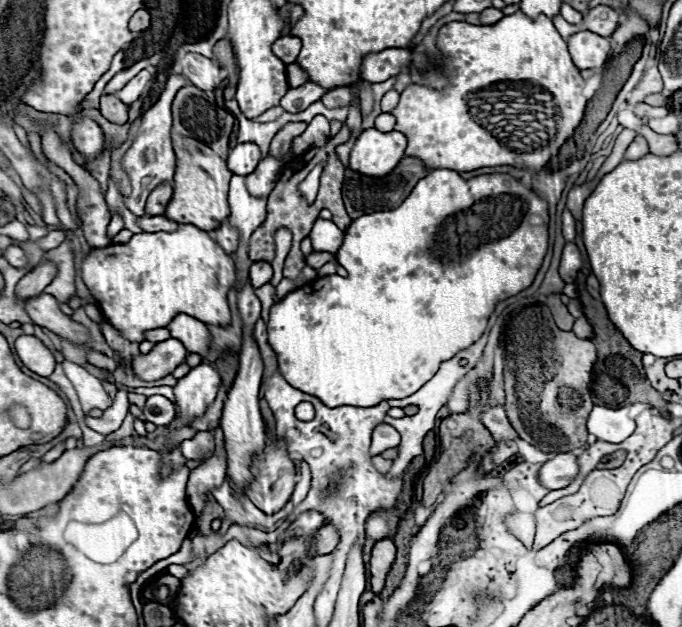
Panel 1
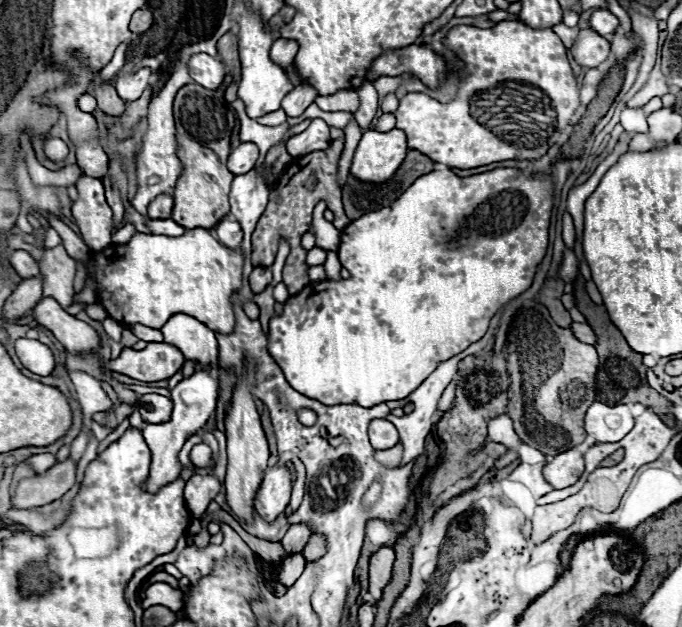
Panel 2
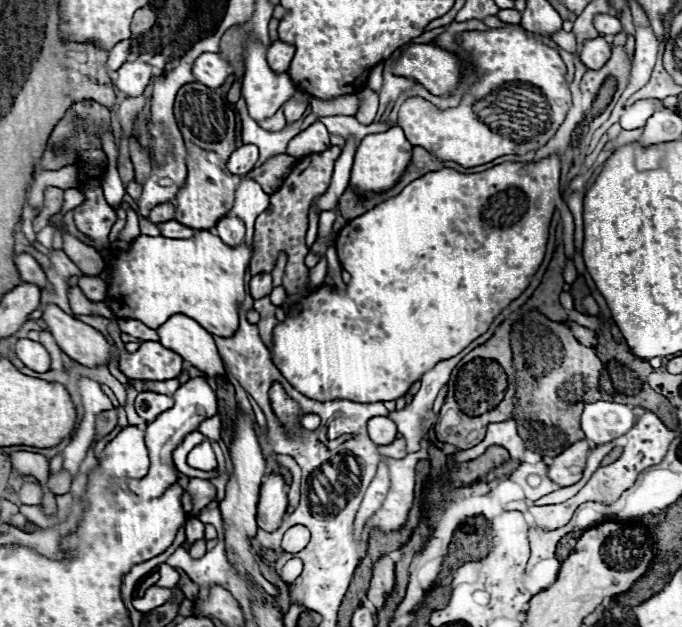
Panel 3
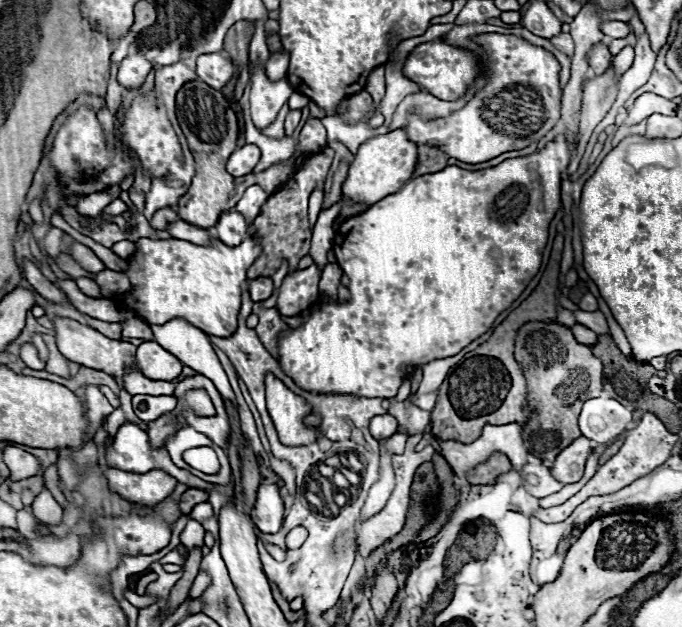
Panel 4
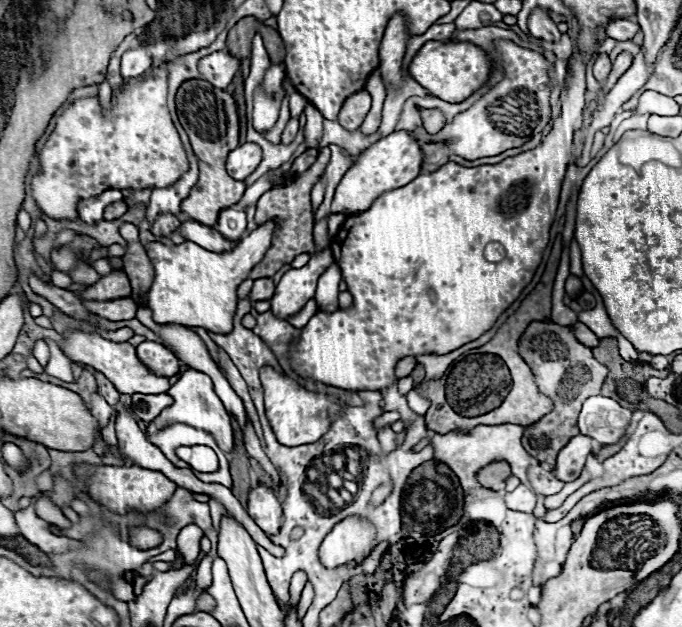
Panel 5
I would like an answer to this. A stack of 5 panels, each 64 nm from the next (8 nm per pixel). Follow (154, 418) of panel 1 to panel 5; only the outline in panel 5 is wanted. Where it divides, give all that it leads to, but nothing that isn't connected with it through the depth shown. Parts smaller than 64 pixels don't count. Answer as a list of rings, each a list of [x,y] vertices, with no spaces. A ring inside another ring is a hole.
[[[160,394],[160,396],[132,396],[132,412],[144,420],[144,422],[152,422],[156,416],[160,416],[162,410],[170,408],[174,404],[172,396],[168,394]]]

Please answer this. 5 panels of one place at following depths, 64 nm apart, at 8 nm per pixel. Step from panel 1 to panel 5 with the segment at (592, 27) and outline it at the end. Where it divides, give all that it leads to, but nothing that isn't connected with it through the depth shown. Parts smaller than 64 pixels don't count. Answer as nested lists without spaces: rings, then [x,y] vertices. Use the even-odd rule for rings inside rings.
[[[616,20],[606,26],[606,36],[614,38],[614,40],[630,40],[630,38],[634,38],[636,30],[638,30],[638,24],[634,24],[634,22]]]

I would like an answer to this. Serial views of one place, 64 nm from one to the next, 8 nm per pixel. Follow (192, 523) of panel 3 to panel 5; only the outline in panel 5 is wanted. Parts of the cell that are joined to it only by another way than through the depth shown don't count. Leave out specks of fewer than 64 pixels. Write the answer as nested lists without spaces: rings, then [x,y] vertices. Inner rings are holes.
[[[188,524],[178,534],[178,552],[182,556],[182,564],[192,564],[200,554],[200,540],[204,532],[196,524]]]

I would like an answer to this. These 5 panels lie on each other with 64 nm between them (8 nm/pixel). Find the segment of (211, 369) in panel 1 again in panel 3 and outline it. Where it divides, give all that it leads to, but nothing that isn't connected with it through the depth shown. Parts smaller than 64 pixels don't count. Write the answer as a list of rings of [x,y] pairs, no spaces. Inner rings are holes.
[[[196,376],[196,378],[190,378],[188,382],[180,384],[180,388],[172,394],[172,398],[174,398],[174,406],[168,412],[164,412],[162,416],[158,416],[154,422],[150,422],[146,428],[146,444],[148,444],[148,452],[150,452],[150,460],[152,460],[148,474],[140,480],[126,480],[126,488],[136,492],[140,498],[162,496],[164,490],[178,480],[172,452],[178,448],[178,444],[184,440],[186,434],[198,430],[198,426],[206,418],[212,418],[216,414],[216,396],[204,376]]]

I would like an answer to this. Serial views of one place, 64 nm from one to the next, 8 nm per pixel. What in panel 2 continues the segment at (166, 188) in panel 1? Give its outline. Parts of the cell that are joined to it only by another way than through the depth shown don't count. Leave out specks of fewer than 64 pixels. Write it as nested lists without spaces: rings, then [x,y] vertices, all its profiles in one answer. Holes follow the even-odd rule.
[[[158,194],[148,206],[148,216],[150,218],[170,218],[172,206],[174,206],[172,194]]]

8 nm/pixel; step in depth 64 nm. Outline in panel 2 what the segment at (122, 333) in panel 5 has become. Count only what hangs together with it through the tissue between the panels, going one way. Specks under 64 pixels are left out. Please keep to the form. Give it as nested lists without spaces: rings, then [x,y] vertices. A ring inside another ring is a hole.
[[[132,326],[132,332],[144,340],[144,342],[162,342],[164,340],[164,334],[160,330],[154,330],[154,328],[146,328],[146,326]]]

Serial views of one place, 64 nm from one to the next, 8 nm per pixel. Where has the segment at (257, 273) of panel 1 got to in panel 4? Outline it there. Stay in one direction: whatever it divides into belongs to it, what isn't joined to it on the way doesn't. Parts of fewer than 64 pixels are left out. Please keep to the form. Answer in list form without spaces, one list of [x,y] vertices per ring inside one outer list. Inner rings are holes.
[[[260,276],[260,278],[250,280],[250,296],[252,296],[254,302],[260,302],[260,300],[270,298],[272,290],[274,290],[274,286],[272,286],[272,278]]]

